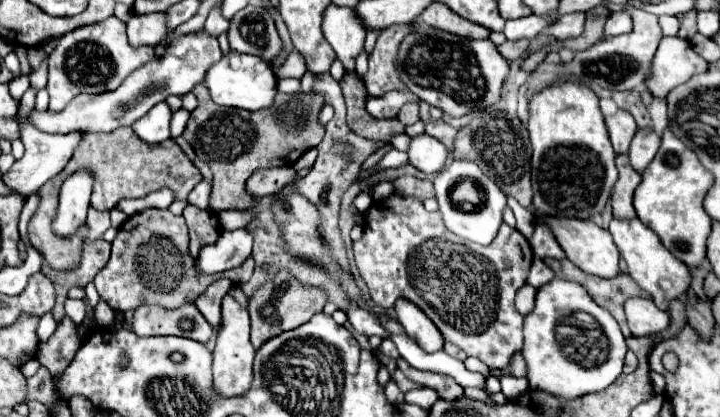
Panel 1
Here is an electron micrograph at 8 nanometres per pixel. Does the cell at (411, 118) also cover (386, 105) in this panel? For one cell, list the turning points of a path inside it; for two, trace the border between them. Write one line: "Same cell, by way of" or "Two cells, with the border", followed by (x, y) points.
Two cells, with the border (397, 118), (400, 110), (406, 103), (408, 103), (409, 101), (419, 102)

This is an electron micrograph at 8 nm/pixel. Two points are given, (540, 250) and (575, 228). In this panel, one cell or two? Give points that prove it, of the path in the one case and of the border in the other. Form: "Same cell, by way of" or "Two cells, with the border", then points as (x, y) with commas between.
Two cells, with the border (540, 219), (549, 226), (557, 243), (565, 252), (566, 258)

